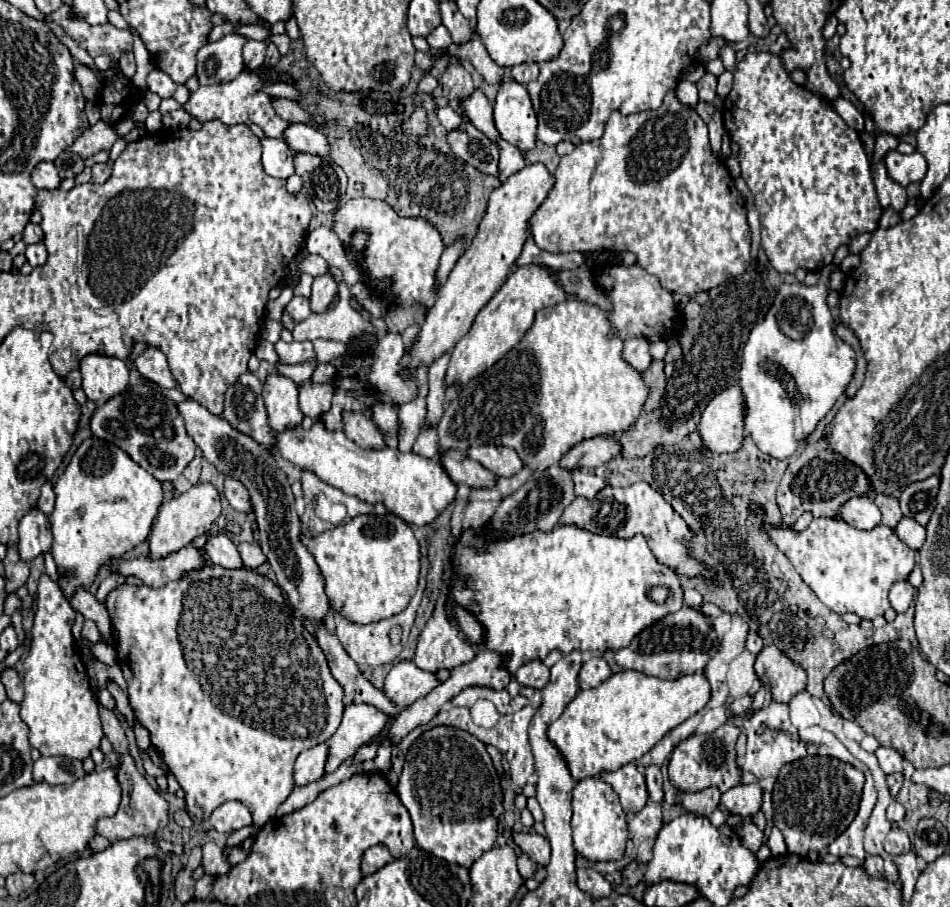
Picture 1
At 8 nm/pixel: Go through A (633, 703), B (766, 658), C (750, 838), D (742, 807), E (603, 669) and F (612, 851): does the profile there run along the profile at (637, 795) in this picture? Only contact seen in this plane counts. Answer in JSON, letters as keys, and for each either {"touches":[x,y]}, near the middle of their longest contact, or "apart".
{"A":{"touches":[617,768]},"B":"apart","C":"apart","D":"apart","E":"apart","F":{"touches":[614,792]}}

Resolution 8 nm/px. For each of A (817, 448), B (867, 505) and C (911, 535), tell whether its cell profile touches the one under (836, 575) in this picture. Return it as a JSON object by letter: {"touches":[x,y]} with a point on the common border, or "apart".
{"A":{"touches":[826,516]},"B":{"touches":[854,526]},"C":{"touches":[904,542]}}

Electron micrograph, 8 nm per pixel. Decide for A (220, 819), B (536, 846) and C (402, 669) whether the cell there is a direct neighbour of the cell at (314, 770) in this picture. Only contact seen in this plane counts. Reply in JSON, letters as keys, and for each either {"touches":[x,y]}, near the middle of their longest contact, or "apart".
{"A":"apart","B":"apart","C":"apart"}

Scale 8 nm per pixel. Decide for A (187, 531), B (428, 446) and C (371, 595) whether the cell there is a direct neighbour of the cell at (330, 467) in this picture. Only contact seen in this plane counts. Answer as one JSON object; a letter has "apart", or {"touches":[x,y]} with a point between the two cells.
{"A":"apart","B":{"touches":[424,456]},"C":{"touches":[401,517]}}

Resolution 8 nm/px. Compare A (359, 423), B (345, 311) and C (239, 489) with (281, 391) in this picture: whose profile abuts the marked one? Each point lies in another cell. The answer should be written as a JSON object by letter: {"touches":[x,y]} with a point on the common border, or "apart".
{"A":"apart","B":"apart","C":"apart"}

